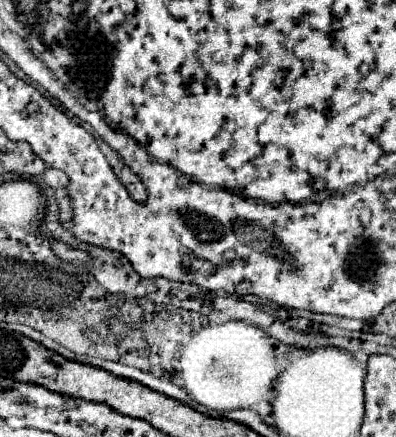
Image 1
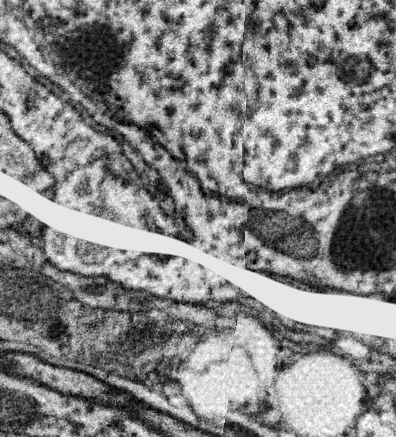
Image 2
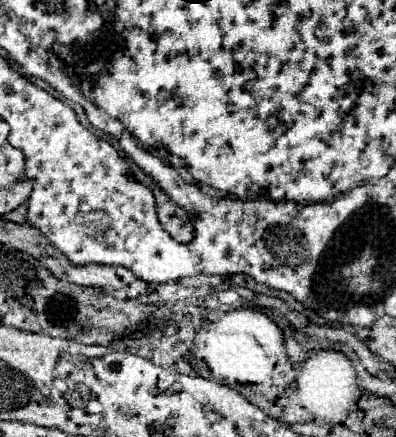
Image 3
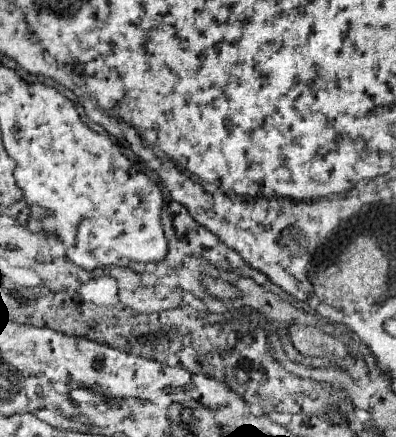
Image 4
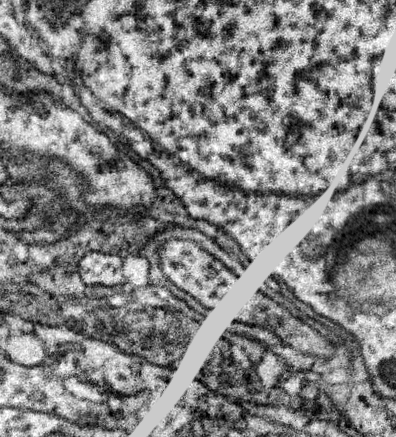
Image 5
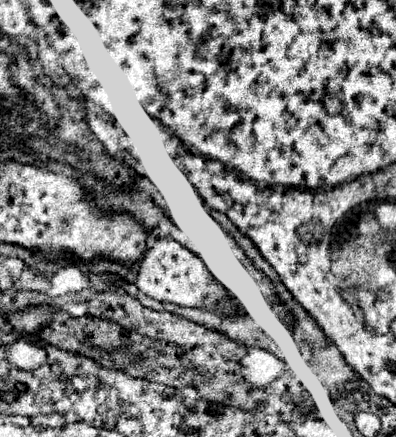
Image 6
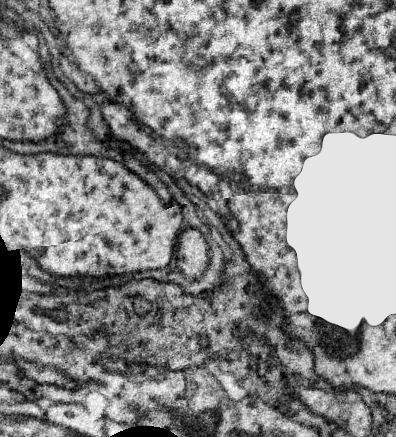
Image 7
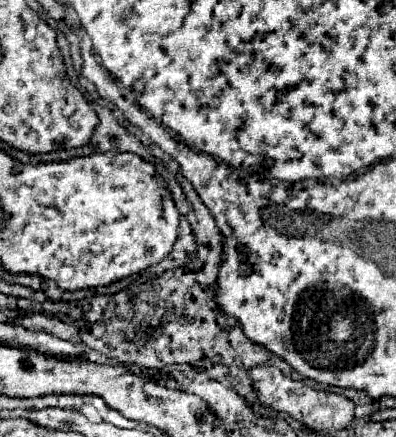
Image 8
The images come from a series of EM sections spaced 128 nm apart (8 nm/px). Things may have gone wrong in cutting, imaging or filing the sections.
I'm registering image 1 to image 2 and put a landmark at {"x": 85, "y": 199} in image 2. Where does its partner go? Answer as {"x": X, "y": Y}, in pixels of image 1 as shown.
{"x": 80, "y": 204}

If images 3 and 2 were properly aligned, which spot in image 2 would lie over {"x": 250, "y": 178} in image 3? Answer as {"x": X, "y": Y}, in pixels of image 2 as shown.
{"x": 250, "y": 167}

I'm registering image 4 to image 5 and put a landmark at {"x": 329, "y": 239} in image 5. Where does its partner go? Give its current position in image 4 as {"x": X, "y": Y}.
{"x": 319, "y": 233}

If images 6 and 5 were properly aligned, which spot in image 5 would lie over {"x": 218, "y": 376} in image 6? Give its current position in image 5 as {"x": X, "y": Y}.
{"x": 236, "y": 375}

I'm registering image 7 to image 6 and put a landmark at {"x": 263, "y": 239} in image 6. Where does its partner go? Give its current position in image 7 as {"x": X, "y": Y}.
{"x": 263, "y": 242}

